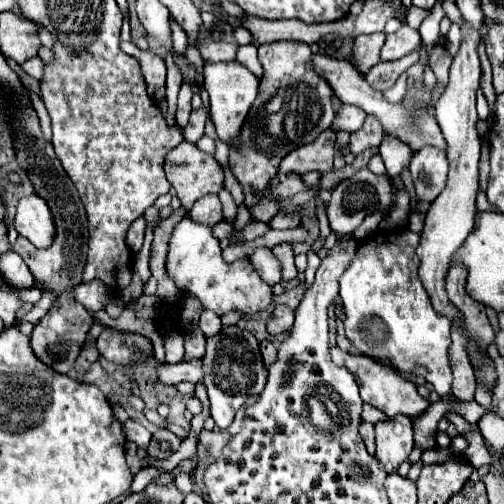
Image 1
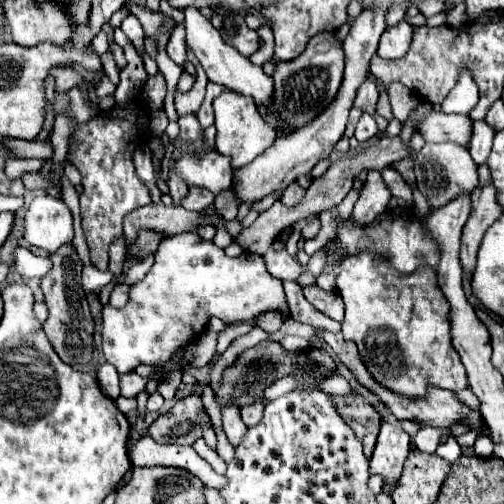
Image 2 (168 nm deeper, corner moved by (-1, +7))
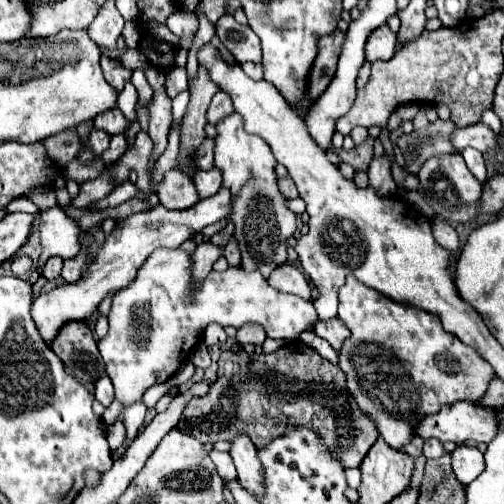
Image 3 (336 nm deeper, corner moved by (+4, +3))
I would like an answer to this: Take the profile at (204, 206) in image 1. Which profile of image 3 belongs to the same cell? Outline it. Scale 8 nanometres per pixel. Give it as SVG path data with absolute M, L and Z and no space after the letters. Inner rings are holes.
M177 168L165 172L163 180L155 188L155 194L159 196L159 202L169 210L191 208L193 204L199 202L199 194L195 190L193 180L181 174Z

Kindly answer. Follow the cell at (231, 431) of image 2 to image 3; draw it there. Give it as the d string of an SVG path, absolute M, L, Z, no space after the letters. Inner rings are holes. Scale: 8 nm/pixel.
M239 434L233 440L231 458L233 458L235 466L237 466L241 486L249 494L261 496L261 480L265 480L261 476L261 460L259 460L259 454L257 454L257 448L253 446L253 442L249 440L247 434Z

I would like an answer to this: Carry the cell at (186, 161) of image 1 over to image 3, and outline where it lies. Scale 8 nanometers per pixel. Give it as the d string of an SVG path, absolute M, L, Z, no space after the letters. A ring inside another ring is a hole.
M211 168L207 172L201 170L193 176L193 182L195 182L195 188L197 188L199 196L209 198L221 188L221 172L217 168Z

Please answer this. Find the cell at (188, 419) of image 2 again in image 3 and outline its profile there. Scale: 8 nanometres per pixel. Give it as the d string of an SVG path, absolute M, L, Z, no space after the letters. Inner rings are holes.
M291 342L281 346L277 352L273 354L247 354L247 352L231 352L225 350L221 352L219 358L219 372L217 372L217 380L211 386L209 394L203 398L195 398L191 400L191 404L185 408L181 420L179 420L179 430L187 432L191 436L195 436L199 442L207 444L207 442L219 442L219 440L233 440L233 436L237 432L247 432L249 438L253 438L253 444L257 448L263 448L269 440L273 440L273 436L277 436L277 432L281 432L281 424L305 424L305 428L313 428L317 430L323 440L325 446L329 446L329 452L333 452L343 468L357 468L361 464L361 460L365 458L365 454L369 452L371 444L377 440L379 432L375 428L375 424L369 420L369 416L365 416L351 392L347 390L345 384L345 374L341 372L339 366L331 364L329 360L321 358L313 348L309 348L303 342Z

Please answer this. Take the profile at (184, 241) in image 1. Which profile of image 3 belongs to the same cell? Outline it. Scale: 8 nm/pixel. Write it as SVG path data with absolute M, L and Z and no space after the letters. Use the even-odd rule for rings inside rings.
M159 248L145 260L143 268L137 272L137 280L113 296L111 312L107 316L109 332L99 340L99 352L115 388L115 400L123 406L119 418L107 432L113 450L125 440L123 410L143 402L143 392L147 388L167 382L179 366L189 360L191 348L201 340L203 330L211 322L233 328L257 322L265 328L269 338L295 342L299 334L317 320L313 302L273 290L261 272L245 272L239 266L227 268L225 272L211 272L197 292L191 290L189 280L191 256L179 248Z

